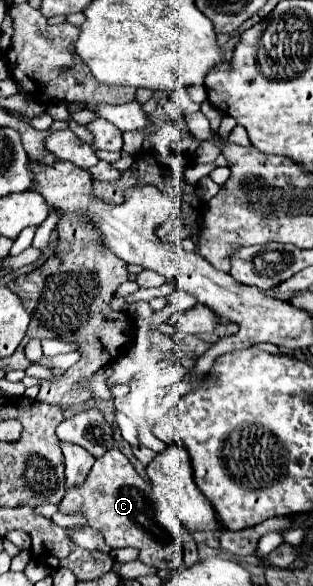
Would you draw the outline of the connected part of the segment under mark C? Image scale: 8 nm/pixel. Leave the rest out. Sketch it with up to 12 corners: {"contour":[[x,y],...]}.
{"contour":[[119,450],[59,502],[111,548],[181,570],[185,532]]}

